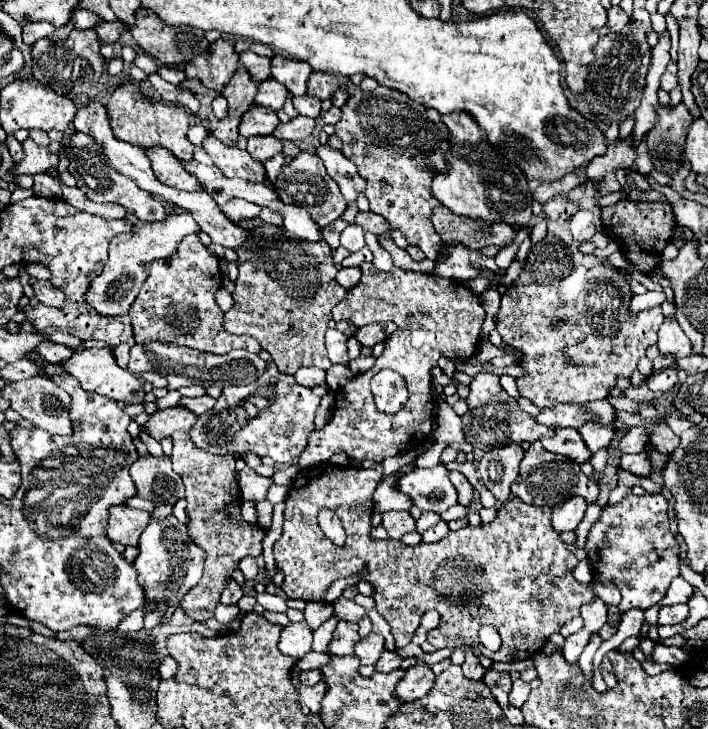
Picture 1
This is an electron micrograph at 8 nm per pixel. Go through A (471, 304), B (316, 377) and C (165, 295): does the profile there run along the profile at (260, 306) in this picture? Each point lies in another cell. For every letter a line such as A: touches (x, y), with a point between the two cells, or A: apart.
A: touches (337, 304)
B: touches (308, 366)
C: touches (240, 335)

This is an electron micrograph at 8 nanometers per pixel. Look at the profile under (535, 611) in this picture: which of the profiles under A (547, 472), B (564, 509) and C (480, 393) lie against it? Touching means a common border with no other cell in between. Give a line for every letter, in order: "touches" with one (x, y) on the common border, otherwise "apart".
A: touches (529, 503)
B: touches (551, 523)
C: apart

